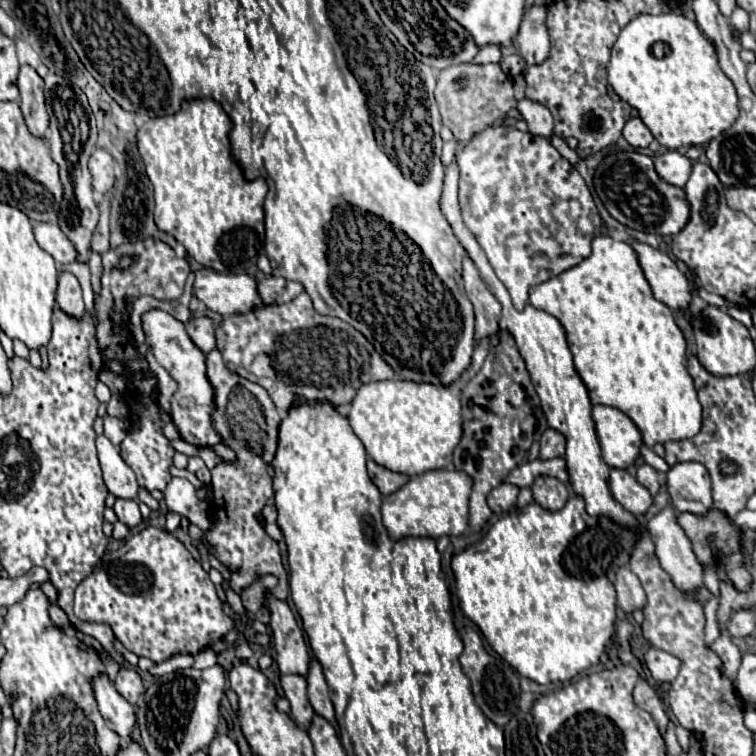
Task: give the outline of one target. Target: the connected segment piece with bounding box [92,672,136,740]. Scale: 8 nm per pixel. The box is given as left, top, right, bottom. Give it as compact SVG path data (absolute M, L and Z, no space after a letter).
M106 672L92 678L92 690L96 694L96 704L106 726L112 728L120 738L128 740L136 722L134 706L116 690Z

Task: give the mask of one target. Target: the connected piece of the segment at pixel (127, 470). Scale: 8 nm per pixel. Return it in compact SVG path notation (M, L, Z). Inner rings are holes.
M106 436L96 438L96 450L98 450L98 460L102 466L102 476L106 488L118 496L118 498L138 498L138 482L132 472L132 468L122 460L120 450L108 442Z

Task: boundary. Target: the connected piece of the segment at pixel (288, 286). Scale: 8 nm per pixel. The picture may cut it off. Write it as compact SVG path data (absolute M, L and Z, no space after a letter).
M270 276L258 282L258 290L260 290L264 304L284 304L296 298L304 290L304 286L300 282Z

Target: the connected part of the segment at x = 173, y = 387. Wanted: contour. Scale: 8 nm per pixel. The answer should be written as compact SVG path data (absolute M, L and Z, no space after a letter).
M151 349L147 350L146 359L149 363L150 369L152 370L152 372L154 372L158 380L157 397L159 405L167 414L170 414L171 411L170 399L174 392L176 392L177 390L177 384L171 378L168 372L166 372L166 370L158 364Z

